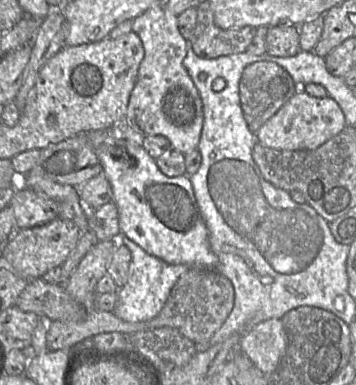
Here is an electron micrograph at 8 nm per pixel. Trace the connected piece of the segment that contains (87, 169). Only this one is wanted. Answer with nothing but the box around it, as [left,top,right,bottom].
[25,117,145,188]

